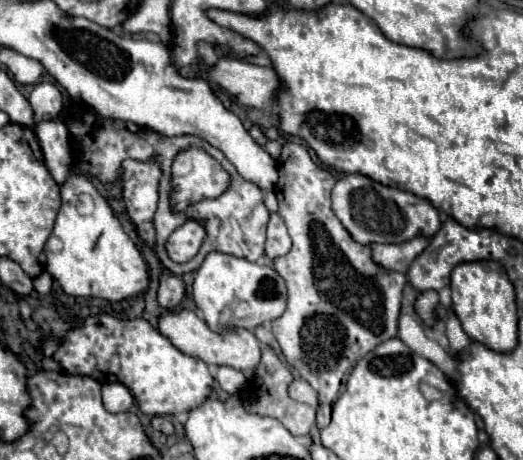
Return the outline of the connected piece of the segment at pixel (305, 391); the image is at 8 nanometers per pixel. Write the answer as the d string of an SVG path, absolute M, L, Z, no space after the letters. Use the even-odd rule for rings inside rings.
M296 379L292 385L290 385L290 397L300 401L300 403L306 403L306 405L312 405L316 407L318 405L318 393L312 389L312 385L304 379Z

